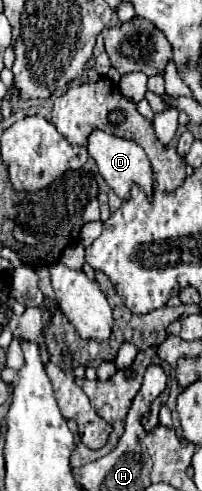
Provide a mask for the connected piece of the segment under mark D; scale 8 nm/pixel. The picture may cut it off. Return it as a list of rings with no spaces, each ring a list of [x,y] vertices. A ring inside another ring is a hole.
[[[94,129],[88,137],[88,153],[90,157],[96,161],[98,169],[100,169],[100,175],[104,177],[104,181],[112,187],[112,191],[120,197],[120,199],[128,199],[130,197],[130,185],[132,183],[138,183],[148,197],[152,197],[152,167],[150,167],[150,161],[144,153],[144,149],[136,143],[136,141],[130,141],[130,139],[122,139],[122,137],[116,137],[116,135],[110,135],[106,131],[100,131],[100,129]]]

